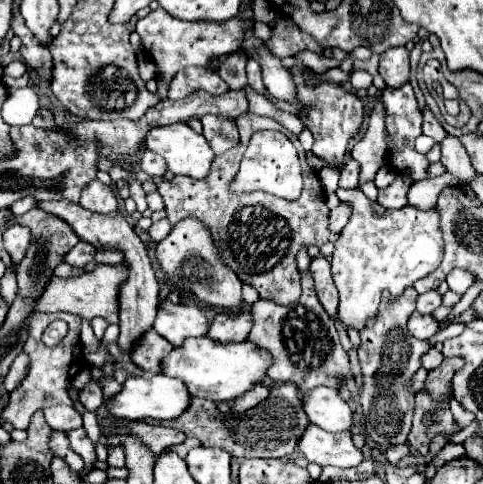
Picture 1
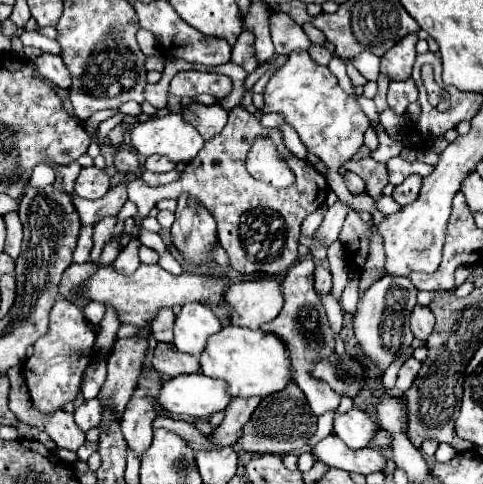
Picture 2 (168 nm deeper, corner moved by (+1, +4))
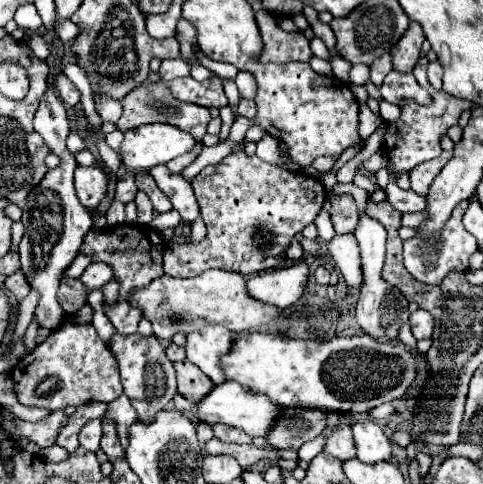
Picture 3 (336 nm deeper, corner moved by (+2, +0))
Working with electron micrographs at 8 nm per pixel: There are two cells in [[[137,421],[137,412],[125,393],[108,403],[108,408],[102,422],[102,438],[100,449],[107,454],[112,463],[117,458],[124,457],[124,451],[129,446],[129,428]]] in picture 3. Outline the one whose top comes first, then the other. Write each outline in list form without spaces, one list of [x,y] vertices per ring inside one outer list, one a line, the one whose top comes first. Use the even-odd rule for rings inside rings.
[[[125,393],[118,396],[116,400],[108,403],[108,408],[105,414],[106,419],[114,421],[114,425],[117,428],[118,439],[122,449],[126,449],[129,446],[129,428],[137,421],[137,412],[133,409],[131,401]]]
[[[101,418],[102,422],[102,438],[100,440],[100,449],[107,454],[110,462],[112,463],[117,458],[124,457],[124,449],[118,439],[117,428],[114,421]]]

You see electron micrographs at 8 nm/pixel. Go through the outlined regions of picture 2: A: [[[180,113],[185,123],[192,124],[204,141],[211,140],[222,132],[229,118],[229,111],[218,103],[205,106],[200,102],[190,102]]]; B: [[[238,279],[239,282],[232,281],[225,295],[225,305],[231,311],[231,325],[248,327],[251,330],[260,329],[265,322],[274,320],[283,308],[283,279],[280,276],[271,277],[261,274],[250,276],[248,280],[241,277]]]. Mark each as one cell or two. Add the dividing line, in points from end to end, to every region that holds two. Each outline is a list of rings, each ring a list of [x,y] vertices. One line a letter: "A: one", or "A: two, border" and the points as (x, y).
A: one
B: one

